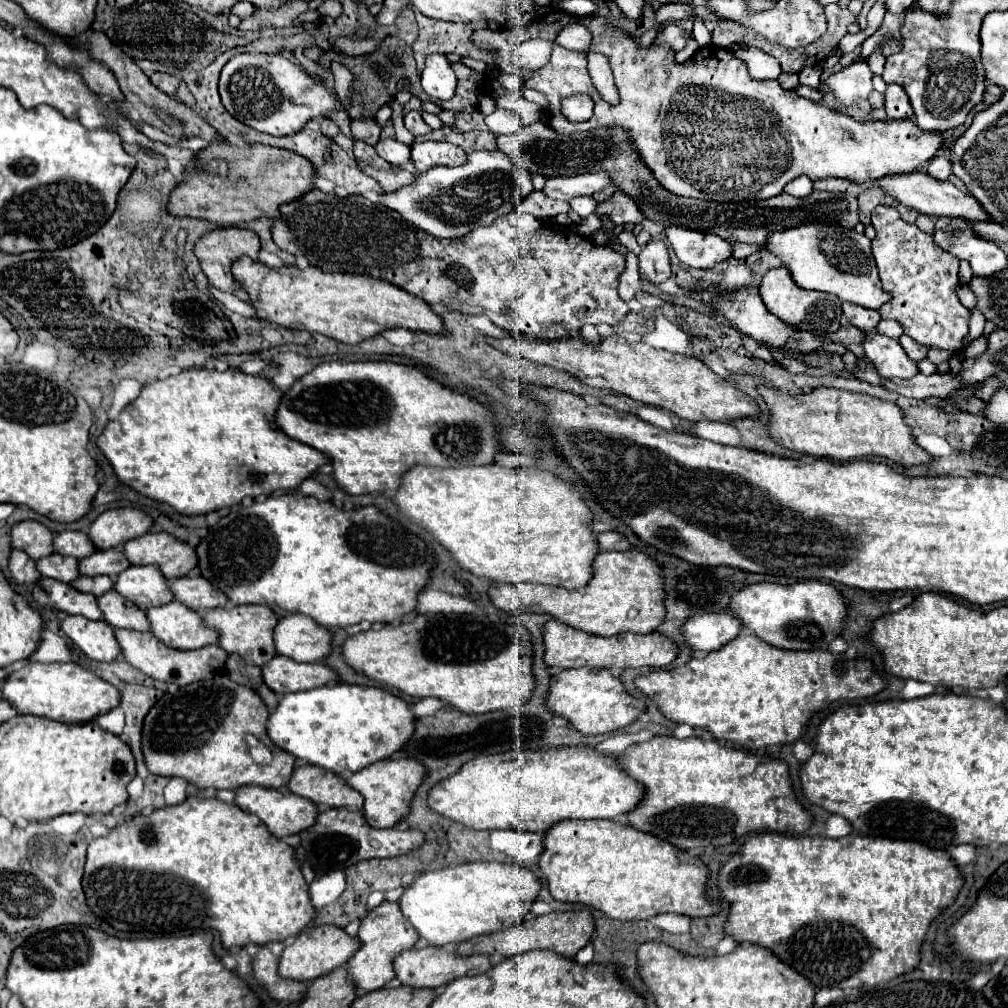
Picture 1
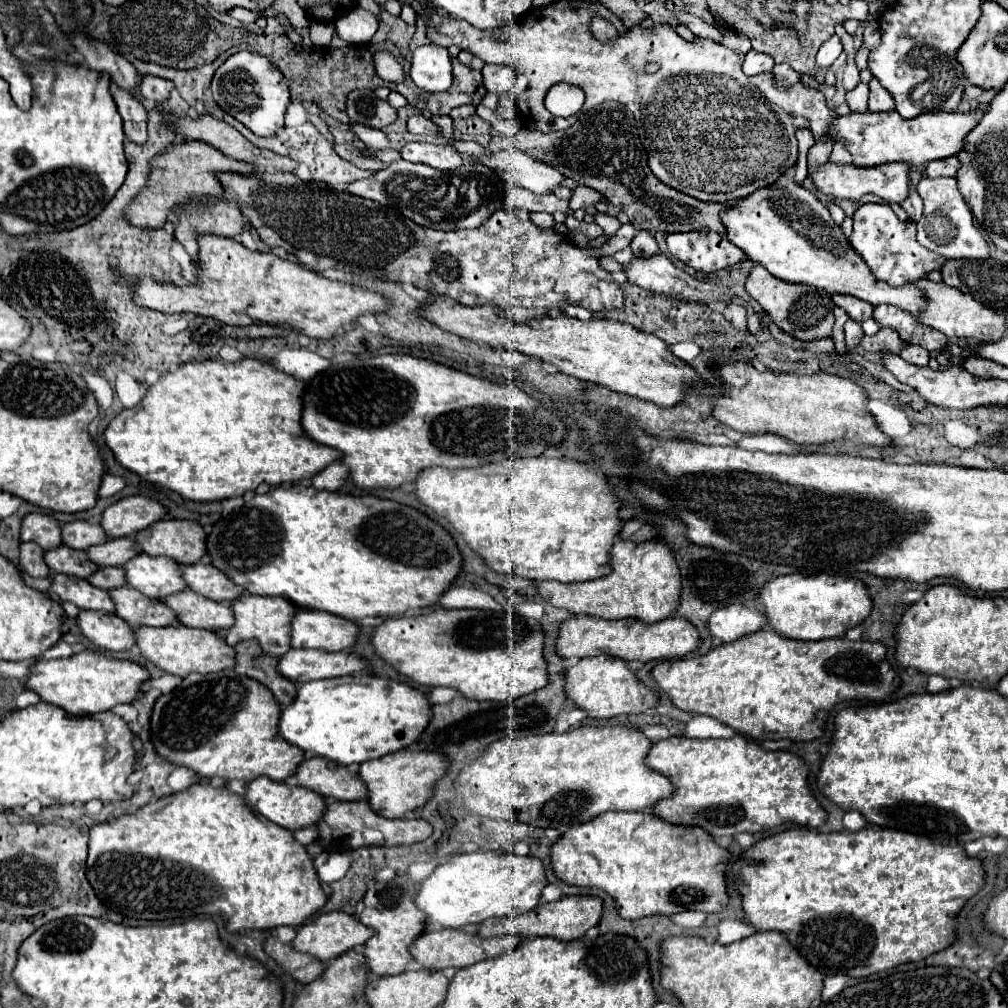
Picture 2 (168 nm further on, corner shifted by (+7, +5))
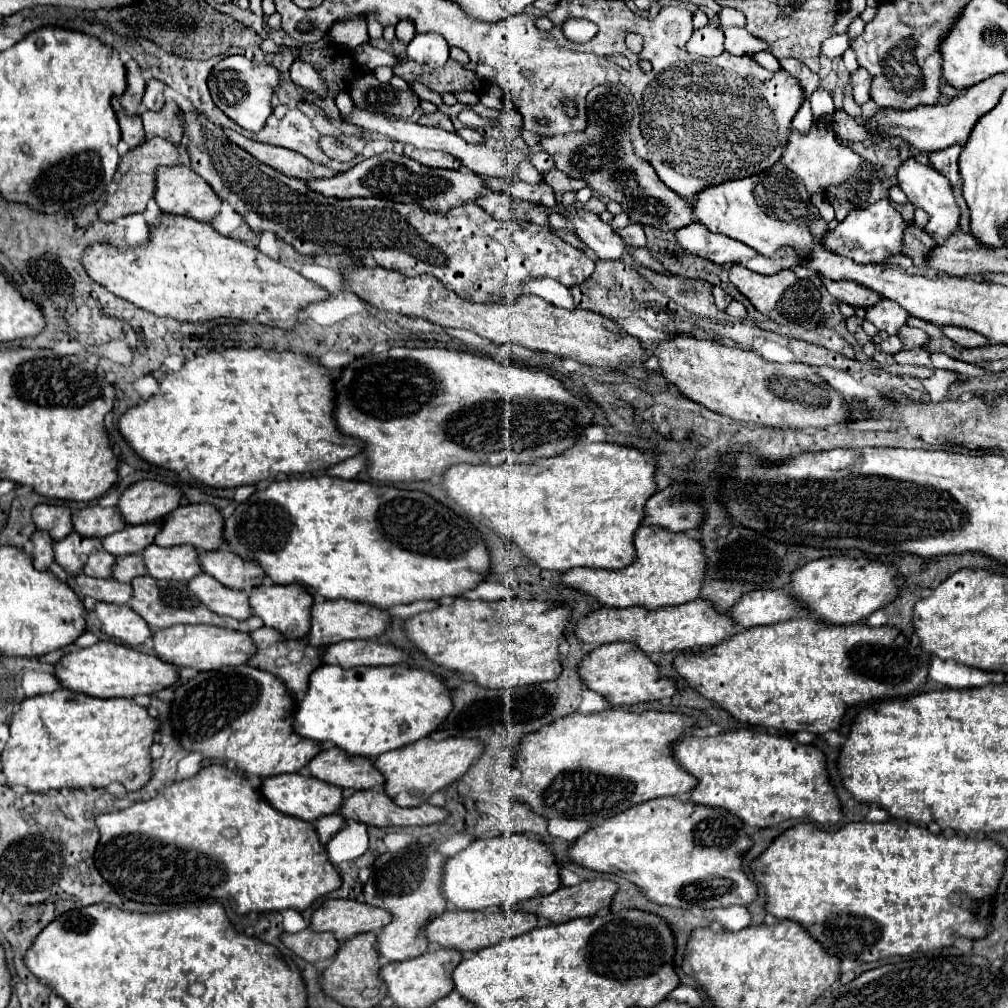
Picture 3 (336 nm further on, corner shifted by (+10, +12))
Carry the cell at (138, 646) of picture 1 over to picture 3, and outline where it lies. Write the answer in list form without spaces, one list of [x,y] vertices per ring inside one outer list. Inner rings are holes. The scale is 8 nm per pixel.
[[[171,626],[157,630],[153,634],[155,652],[161,660],[171,662],[179,668],[191,666],[195,670],[217,670],[223,666],[241,666],[245,664],[255,652],[257,646],[253,644],[251,634],[235,632],[229,628],[217,628],[217,626]]]

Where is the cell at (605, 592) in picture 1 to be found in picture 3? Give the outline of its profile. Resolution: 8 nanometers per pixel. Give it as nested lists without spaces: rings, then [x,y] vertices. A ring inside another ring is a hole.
[[[641,526],[635,536],[637,560],[621,570],[573,568],[563,574],[563,580],[605,606],[627,608],[645,606],[649,610],[661,606],[679,606],[699,598],[705,580],[705,552],[697,538],[683,532],[669,532],[657,526]]]

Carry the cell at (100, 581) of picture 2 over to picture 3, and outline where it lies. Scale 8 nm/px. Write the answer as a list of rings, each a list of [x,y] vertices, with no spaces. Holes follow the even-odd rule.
[[[131,554],[131,556],[121,556],[117,558],[117,564],[113,568],[113,578],[119,582],[131,582],[135,576],[147,574],[145,562],[141,560],[141,554]]]

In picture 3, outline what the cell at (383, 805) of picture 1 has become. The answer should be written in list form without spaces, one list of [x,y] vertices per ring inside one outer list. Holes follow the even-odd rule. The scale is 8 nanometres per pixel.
[[[423,738],[409,746],[389,750],[389,752],[377,756],[375,768],[385,776],[385,792],[399,806],[419,806],[419,804],[427,802],[431,794],[457,782],[481,758],[483,750],[485,750],[485,744],[481,744],[481,740]]]

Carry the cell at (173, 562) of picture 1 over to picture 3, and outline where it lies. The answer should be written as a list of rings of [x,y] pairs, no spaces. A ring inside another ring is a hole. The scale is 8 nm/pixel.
[[[187,504],[173,510],[155,538],[159,546],[191,544],[197,550],[217,550],[225,544],[223,516],[213,504]]]

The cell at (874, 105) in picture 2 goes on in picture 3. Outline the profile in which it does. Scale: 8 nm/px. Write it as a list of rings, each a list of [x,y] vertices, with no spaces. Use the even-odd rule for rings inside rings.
[[[859,68],[857,72],[851,74],[849,78],[851,86],[853,86],[853,98],[857,104],[865,104],[869,102],[869,86],[871,86],[871,76],[869,72],[865,72],[865,68]]]

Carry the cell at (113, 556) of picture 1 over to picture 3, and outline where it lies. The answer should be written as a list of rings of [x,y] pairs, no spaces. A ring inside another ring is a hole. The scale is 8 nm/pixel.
[[[157,522],[155,524],[141,524],[141,526],[127,526],[111,536],[105,536],[103,548],[115,556],[139,554],[155,542],[159,528],[161,526]]]

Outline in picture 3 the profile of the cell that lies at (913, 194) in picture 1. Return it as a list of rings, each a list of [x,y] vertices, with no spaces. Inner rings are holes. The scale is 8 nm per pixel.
[[[813,124],[807,134],[799,134],[795,130],[789,134],[785,152],[781,154],[781,162],[805,184],[807,192],[813,194],[813,192],[823,192],[829,186],[843,184],[849,176],[853,176],[859,170],[863,160],[851,148],[835,142],[831,126]]]

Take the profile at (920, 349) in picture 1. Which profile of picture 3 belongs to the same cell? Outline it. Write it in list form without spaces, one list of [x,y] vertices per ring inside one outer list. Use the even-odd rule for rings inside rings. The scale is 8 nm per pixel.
[[[901,350],[895,354],[897,364],[909,364],[909,366],[929,366],[929,352],[925,350]]]

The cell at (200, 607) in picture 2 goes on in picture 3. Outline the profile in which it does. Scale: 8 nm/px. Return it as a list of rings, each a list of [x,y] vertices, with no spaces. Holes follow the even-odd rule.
[[[199,574],[189,580],[189,588],[209,610],[221,616],[231,616],[237,620],[245,620],[251,616],[249,592],[225,588],[219,580],[213,580],[213,576],[209,574]]]

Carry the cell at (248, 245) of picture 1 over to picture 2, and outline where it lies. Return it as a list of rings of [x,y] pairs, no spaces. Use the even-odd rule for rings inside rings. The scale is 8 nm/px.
[[[210,201],[196,207],[184,207],[176,211],[176,227],[174,237],[180,241],[186,249],[186,253],[192,257],[192,261],[198,261],[198,237],[212,233],[220,237],[236,237],[244,229],[244,219],[240,209],[234,201]]]

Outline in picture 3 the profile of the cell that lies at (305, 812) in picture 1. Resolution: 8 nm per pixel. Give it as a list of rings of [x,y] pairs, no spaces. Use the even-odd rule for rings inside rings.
[[[305,774],[271,776],[271,778],[263,780],[261,792],[271,802],[271,806],[277,808],[279,812],[307,820],[307,822],[315,822],[321,816],[337,812],[337,808],[341,808],[341,800],[345,800],[341,788],[327,784],[327,782],[321,782],[321,780],[315,780],[313,776],[305,776]]]

